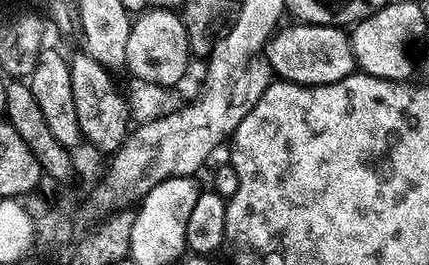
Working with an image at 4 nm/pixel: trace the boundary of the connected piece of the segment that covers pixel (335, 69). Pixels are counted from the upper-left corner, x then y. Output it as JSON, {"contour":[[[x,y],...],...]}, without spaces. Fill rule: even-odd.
{"contour":[[[284,24],[272,33],[265,46],[265,56],[276,78],[295,85],[328,85],[356,72],[355,56],[350,36],[334,25]]]}

